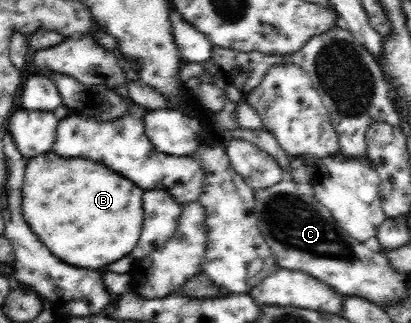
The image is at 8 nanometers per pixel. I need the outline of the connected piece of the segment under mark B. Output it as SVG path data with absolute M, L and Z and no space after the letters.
M51 150L27 159L22 214L50 252L76 268L102 268L128 256L144 224L144 190L108 166L84 158L64 160Z

